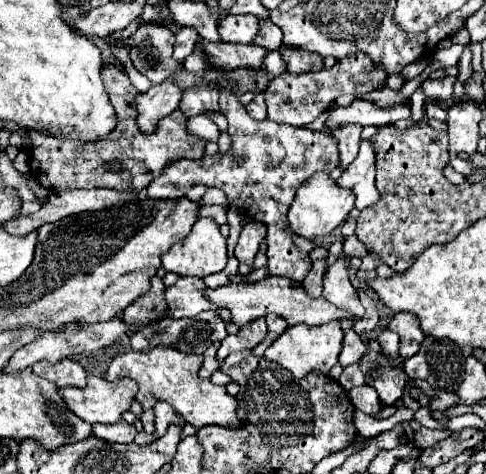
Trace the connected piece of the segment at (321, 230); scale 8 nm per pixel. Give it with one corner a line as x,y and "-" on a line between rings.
320,173
320,175
314,175
314,179
306,179
302,183
302,187
298,189
298,193
294,197
294,203
288,211
288,223
290,223
290,229
296,235
314,241
314,239
330,235
340,223
344,223
344,219
348,217
348,213
352,209
354,209
352,191
340,189
330,175

